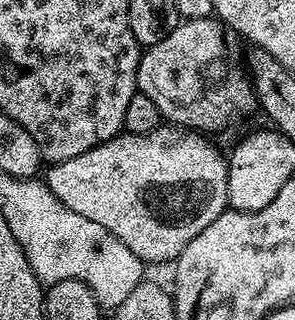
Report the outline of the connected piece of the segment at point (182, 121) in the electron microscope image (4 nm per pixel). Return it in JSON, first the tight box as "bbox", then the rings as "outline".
{"bbox":[137,16,255,134],"outline":[[[213,16],[182,19],[159,42],[148,45],[137,67],[137,90],[159,106],[162,121],[202,134],[221,132],[255,108],[253,82],[225,37],[226,25]]]}

